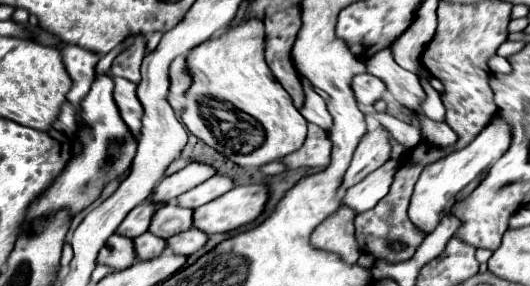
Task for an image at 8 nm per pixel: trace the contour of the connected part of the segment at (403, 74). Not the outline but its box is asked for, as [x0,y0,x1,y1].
[368,47,426,112]

